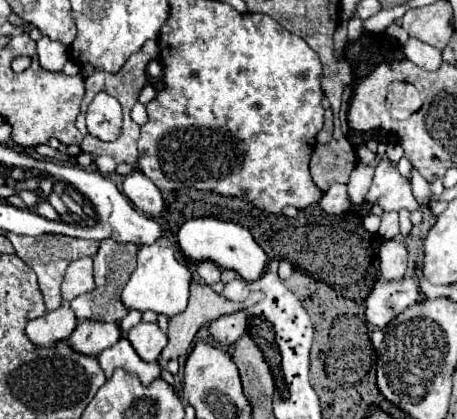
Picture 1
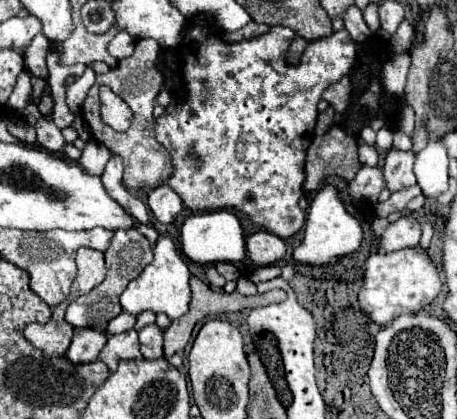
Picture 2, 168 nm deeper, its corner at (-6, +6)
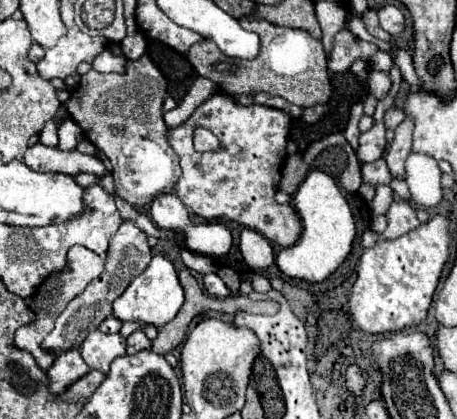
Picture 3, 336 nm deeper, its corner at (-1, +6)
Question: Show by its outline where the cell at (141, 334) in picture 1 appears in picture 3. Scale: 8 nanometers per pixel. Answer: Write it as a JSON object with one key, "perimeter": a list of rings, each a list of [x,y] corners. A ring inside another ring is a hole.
{"perimeter":[[[142,329],[134,331],[130,337],[128,337],[128,349],[126,353],[128,355],[134,355],[138,351],[144,351],[144,349],[150,349],[152,347],[152,341],[146,337],[146,333]]]}

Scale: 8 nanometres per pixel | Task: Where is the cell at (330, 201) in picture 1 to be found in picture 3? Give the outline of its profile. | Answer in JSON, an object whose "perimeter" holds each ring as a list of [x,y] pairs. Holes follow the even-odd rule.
{"perimeter":[[[384,159],[362,165],[362,183],[370,187],[378,187],[378,185],[390,185],[390,181],[392,181],[392,175]]]}

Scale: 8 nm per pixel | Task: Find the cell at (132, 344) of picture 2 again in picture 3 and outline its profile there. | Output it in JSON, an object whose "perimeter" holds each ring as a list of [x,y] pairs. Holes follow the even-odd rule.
{"perimeter":[[[98,329],[88,333],[86,341],[82,343],[82,357],[90,369],[98,369],[108,373],[110,363],[126,353],[126,339],[120,333],[104,335]]]}

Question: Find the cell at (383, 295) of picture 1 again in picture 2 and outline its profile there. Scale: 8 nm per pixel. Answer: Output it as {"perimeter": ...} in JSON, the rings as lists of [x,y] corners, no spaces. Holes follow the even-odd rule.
{"perimeter":[[[405,247],[393,253],[373,253],[367,259],[365,281],[359,291],[359,305],[375,325],[389,325],[403,313],[417,313],[441,291],[441,277],[429,253],[421,247]]]}

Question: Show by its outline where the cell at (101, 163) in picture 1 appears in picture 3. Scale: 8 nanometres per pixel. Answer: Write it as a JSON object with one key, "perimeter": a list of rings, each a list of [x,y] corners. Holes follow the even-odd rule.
{"perimeter":[[[42,143],[32,145],[24,153],[24,163],[34,171],[54,171],[54,173],[66,173],[66,175],[80,175],[80,173],[92,173],[92,175],[104,175],[106,167],[104,163],[94,157],[80,153],[76,149],[62,151],[58,147],[46,147]]]}

